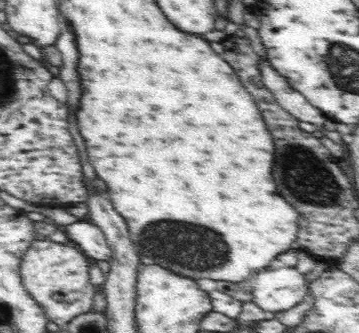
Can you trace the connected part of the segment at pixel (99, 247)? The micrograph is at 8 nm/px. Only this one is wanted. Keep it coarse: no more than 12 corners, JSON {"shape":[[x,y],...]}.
{"shape":[[88,220],[61,227],[90,260],[111,259],[101,229]]}

